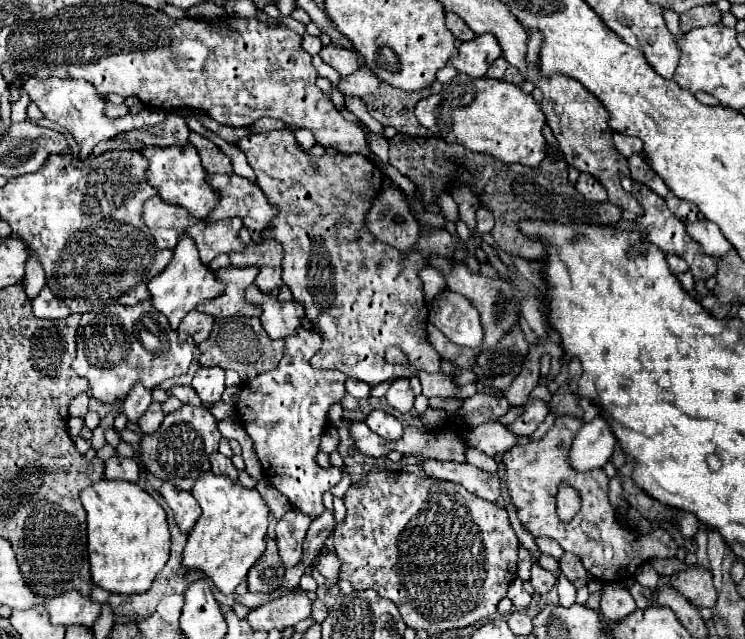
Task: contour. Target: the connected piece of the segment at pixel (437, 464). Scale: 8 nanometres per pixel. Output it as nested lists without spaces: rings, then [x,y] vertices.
[[[428,459],[422,463],[422,469],[428,477],[460,483],[470,493],[474,493],[486,501],[492,501],[492,503],[496,503],[502,495],[498,475],[490,475],[490,473],[486,473],[474,465],[468,465],[468,463]]]

